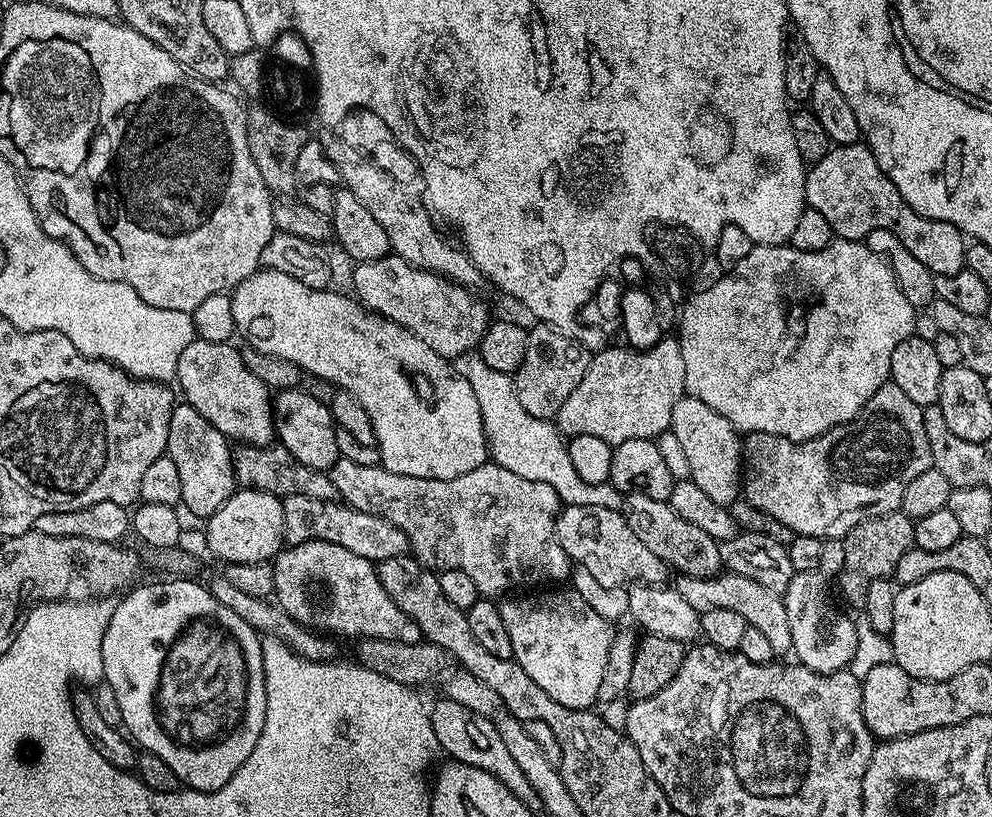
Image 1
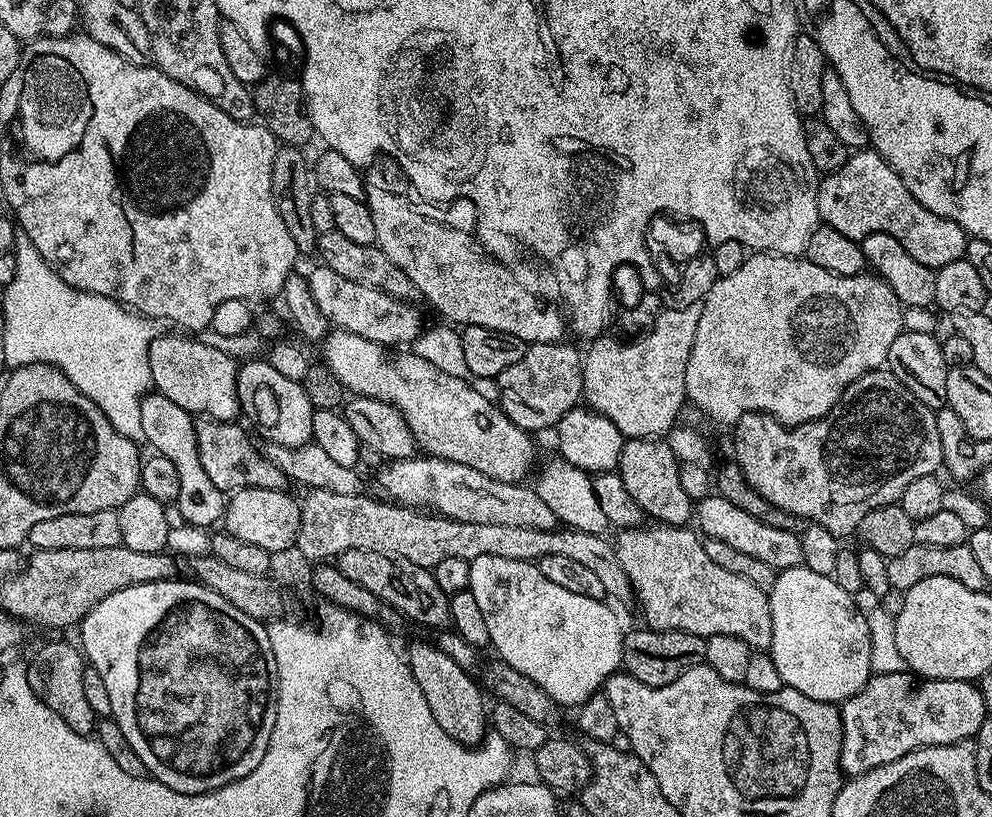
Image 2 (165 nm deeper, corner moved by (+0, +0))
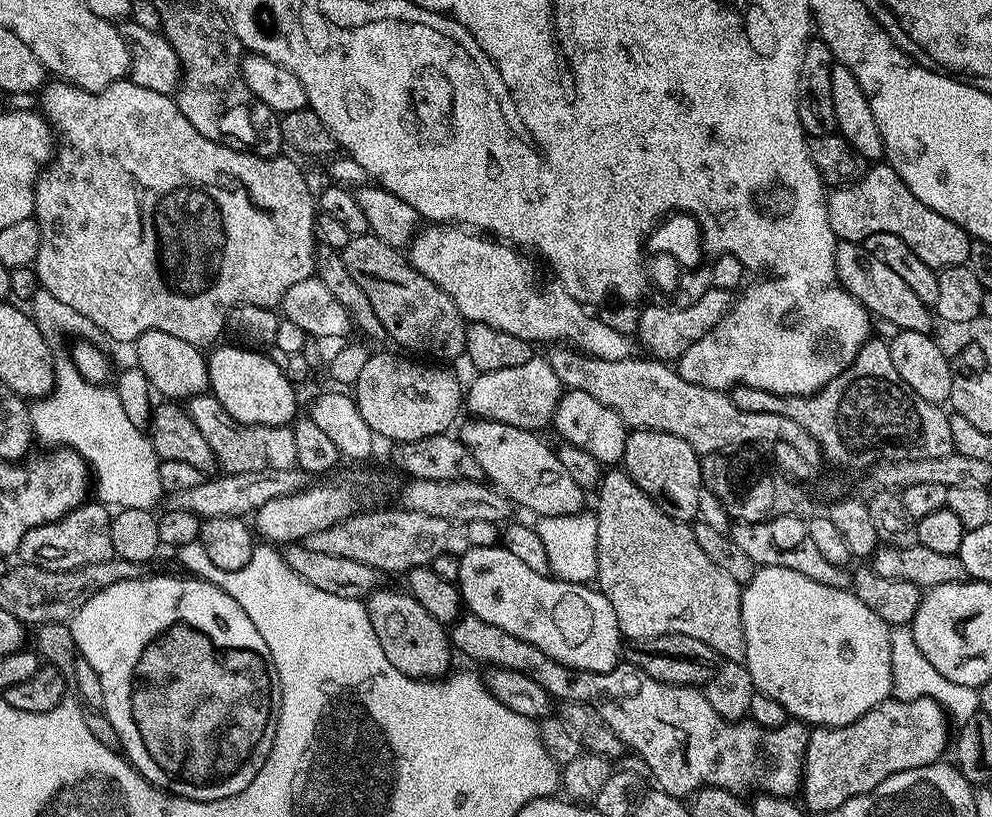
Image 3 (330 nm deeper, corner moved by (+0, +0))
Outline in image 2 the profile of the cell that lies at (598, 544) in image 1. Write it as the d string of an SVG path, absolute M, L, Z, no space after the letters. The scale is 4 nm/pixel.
M417 454L410 460L394 460L383 466L385 468L380 472L380 488L385 493L381 493L389 501L397 504L415 506L420 510L432 509L439 515L458 522L490 522L502 526L526 526L547 532L553 531L557 527L558 521L550 510L550 506L546 506L546 502L542 502L542 498L537 494L535 487L528 485L527 488L527 483L507 484L506 482L498 482L470 466L462 466L462 462L439 460L438 457L427 454Z

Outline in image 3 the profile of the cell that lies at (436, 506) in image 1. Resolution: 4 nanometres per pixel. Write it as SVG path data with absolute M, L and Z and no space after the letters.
M211 394L193 396L187 401L188 417L202 430L206 442L210 442L210 450L214 450L217 465L225 473L261 472L263 468L270 470L290 470L296 467L294 454L294 434L291 427L262 426L261 424L243 424L220 405L218 398Z

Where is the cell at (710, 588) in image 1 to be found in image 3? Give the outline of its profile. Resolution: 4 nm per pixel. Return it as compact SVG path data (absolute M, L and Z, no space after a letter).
M623 470L605 471L601 475L600 483L595 489L594 495L596 495L594 515L598 522L598 570L596 571L596 580L598 581L599 591L604 593L604 597L610 602L610 606L614 606L614 614L618 618L621 637L628 640L645 640L655 636L665 636L671 632L686 634L690 638L698 638L698 642L706 642L706 646L710 646L724 660L743 661L746 654L746 642L744 641L744 627L742 626L742 598L740 597L742 586L738 582L734 582L734 578L729 578L724 571L718 570L718 566L714 566L714 562L710 562L710 558L706 558L702 546L698 546L698 542L694 542L691 527L685 521L675 520L665 514Z

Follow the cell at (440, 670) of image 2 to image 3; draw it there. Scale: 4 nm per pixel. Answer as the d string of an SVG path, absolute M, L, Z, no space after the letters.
M381 586L366 597L366 607L374 634L378 634L382 654L390 658L394 670L402 670L402 674L415 680L435 680L449 675L454 657L449 633L445 625L430 618L426 609L418 606L418 602L407 591L395 592L392 588Z

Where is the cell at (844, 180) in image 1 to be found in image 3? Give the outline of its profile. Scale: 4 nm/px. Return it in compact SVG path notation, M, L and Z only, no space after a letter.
M887 162L873 163L861 180L833 187L826 199L830 230L834 230L837 241L862 242L870 234L898 234L926 266L943 270L967 265L972 237L962 226L950 222L950 218L942 218L938 210L930 210L930 206L918 202L918 198L910 194L910 186L898 178Z

